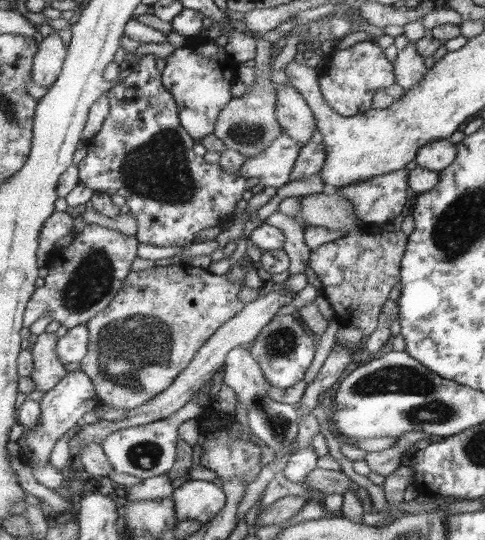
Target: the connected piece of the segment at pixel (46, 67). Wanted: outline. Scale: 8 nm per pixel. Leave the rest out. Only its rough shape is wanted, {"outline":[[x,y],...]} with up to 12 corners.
{"outline":[[53,31],[34,56],[31,82],[50,87],[61,74],[68,44]]}

